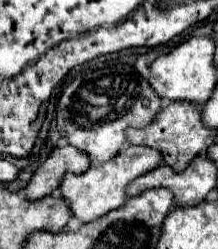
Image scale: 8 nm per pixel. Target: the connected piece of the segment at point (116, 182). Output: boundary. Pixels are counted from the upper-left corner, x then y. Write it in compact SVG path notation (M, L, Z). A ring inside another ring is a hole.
M125 146L113 160L103 164L93 164L87 172L75 176L67 174L59 186L63 200L67 200L71 212L81 222L93 222L101 218L103 214L111 212L113 208L119 208L125 204L125 186L135 180L137 176L143 176L151 170L155 170L159 164L163 164L163 158L159 150L147 148L147 146Z

